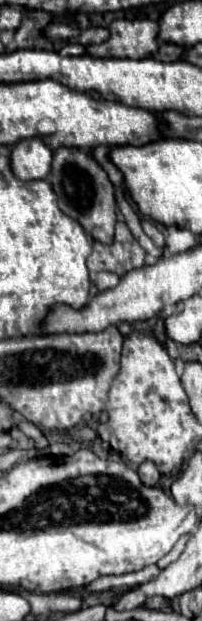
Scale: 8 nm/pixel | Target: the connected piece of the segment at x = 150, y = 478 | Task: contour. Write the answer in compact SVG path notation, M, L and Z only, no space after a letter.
M149 461L141 463L139 469L137 469L137 473L139 473L143 485L147 485L147 487L155 487L157 481L159 481L159 477L161 477L161 473L157 471L157 467L153 463L149 463Z

